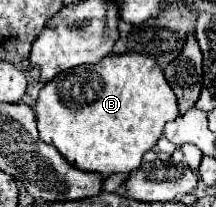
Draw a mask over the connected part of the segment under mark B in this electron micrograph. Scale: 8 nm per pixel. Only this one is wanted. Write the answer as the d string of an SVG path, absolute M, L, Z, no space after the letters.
M146 54L106 56L98 64L82 64L58 74L40 88L36 100L36 120L40 138L52 146L78 170L104 176L128 174L142 164L142 156L152 150L162 136L166 122L178 118L178 104L160 66Z

